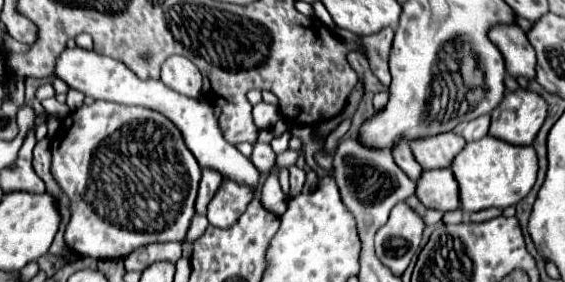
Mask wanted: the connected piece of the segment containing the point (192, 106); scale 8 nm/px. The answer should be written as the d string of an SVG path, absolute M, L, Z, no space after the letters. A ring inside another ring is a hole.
M67 47L57 57L55 77L59 77L71 89L85 93L91 99L103 99L103 101L111 101L111 103L119 103L119 105L141 105L141 107L159 111L161 115L167 115L167 119L171 119L177 125L177 129L183 133L183 139L185 139L187 147L193 151L199 165L217 169L219 173L235 179L237 183L251 183L253 187L257 187L259 171L247 157L243 157L233 145L229 145L223 139L217 119L213 115L211 103L179 95L179 93L171 91L169 87L165 87L161 81L153 81L153 79L141 81L123 63L103 57L103 55L97 55L95 51L81 49L81 47L73 47L73 49Z

